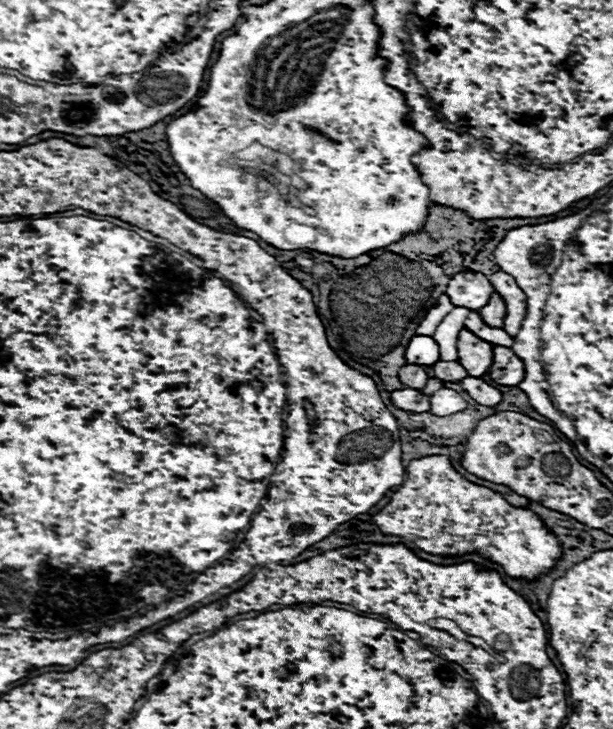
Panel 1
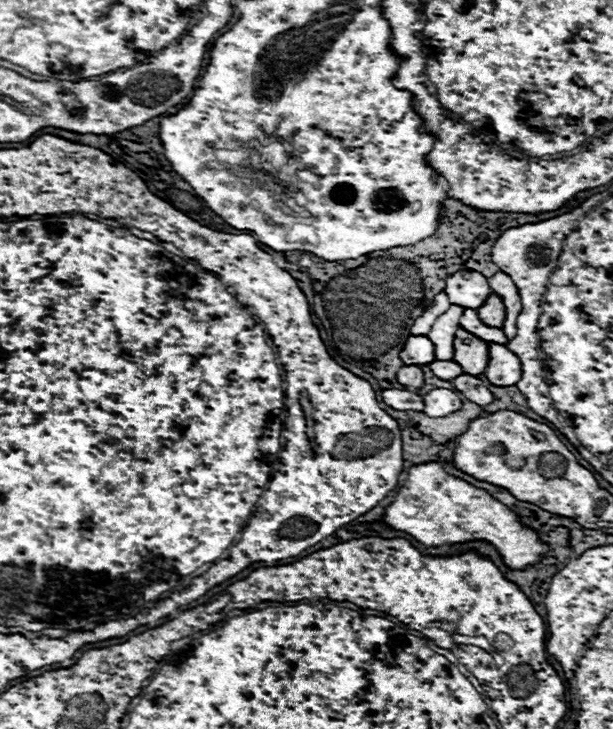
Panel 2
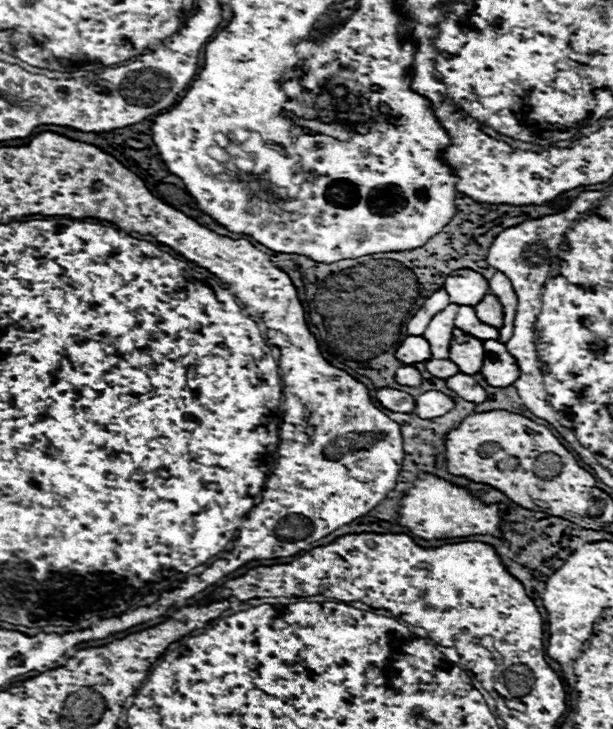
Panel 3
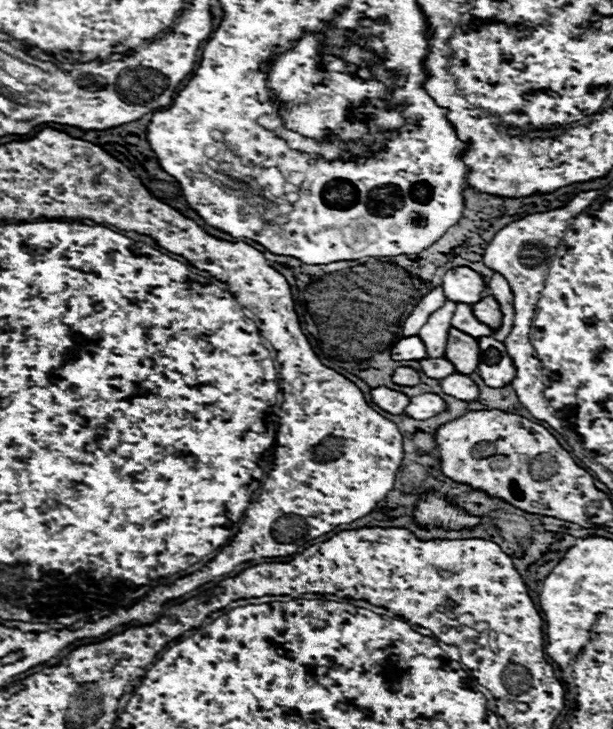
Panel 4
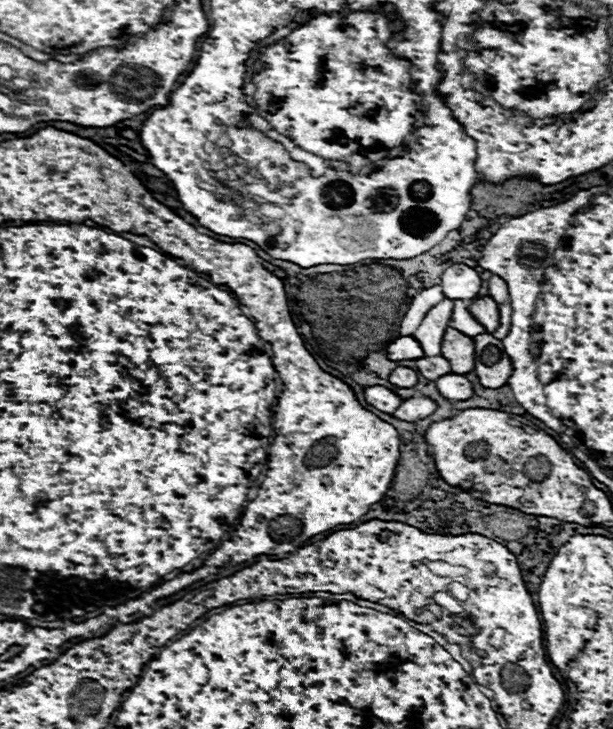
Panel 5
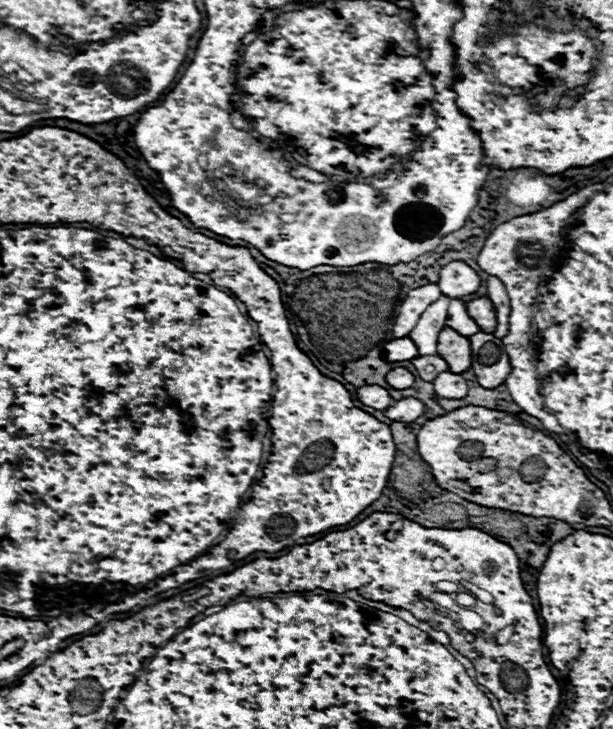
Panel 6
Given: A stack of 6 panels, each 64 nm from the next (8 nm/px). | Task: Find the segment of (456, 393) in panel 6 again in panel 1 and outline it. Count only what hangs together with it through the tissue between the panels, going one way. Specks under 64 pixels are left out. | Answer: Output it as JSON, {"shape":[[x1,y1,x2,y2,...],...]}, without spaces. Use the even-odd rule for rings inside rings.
{"shape":[[466,376,460,386,470,394,472,400,476,400,478,404,482,406,496,406,502,402,502,392,490,384,486,384,484,380,480,378,472,378,472,376]]}

